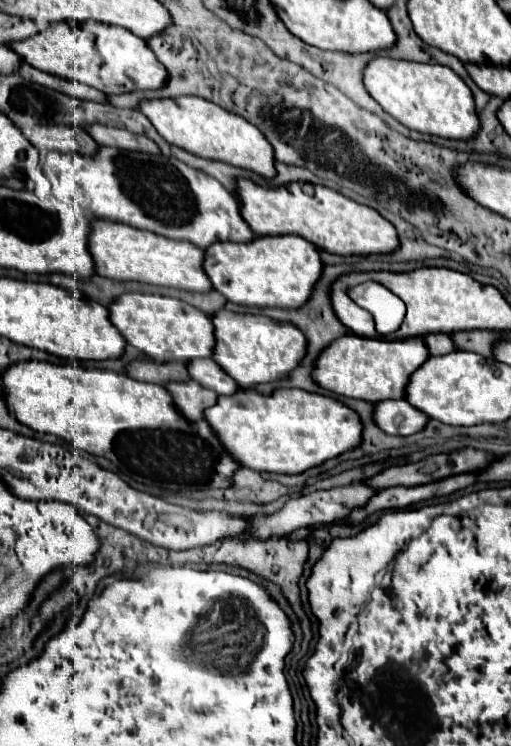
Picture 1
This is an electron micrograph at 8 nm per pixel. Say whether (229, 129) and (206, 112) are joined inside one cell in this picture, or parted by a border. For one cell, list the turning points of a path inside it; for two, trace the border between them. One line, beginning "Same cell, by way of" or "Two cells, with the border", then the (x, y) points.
Same cell, by way of (217, 119)

